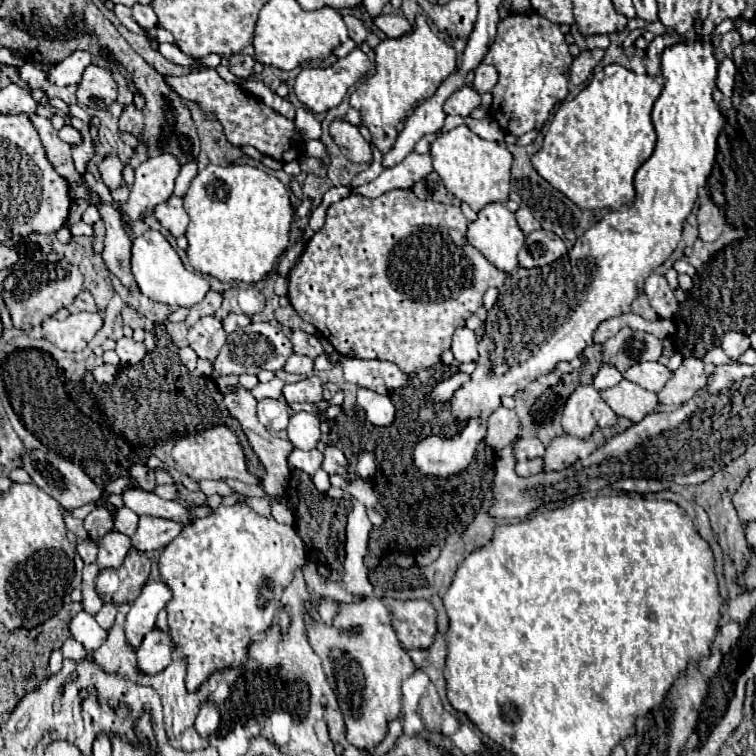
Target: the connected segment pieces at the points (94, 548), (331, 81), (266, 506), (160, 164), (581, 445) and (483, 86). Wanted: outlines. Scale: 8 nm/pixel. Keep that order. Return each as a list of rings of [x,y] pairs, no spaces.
[[[78,539],[78,543],[76,543],[76,551],[80,553],[80,557],[82,557],[84,563],[94,563],[94,561],[96,561],[96,553],[98,553],[98,545],[96,545],[94,541]]]
[[[358,47],[346,55],[344,59],[338,59],[336,65],[326,67],[326,69],[314,69],[314,67],[306,67],[298,73],[296,83],[294,83],[294,93],[298,97],[298,101],[310,109],[312,113],[324,113],[332,107],[338,107],[340,101],[344,99],[348,87],[352,87],[360,77],[364,77],[370,69],[370,59],[366,53],[362,53]]]
[[[244,497],[240,503],[246,503],[252,511],[256,511],[262,517],[270,517],[270,503],[268,499],[256,499],[256,497]]]
[[[168,153],[160,157],[150,157],[136,169],[136,179],[130,189],[126,203],[110,203],[128,223],[140,221],[146,215],[154,213],[158,203],[168,201],[174,189],[174,181],[180,173],[180,165],[176,165],[174,157]]]
[[[618,417],[618,423],[612,429],[598,429],[588,441],[578,441],[578,437],[570,437],[570,435],[556,437],[546,449],[544,471],[562,471],[570,467],[576,459],[588,457],[604,439],[610,439],[612,435],[624,431],[630,425],[632,423],[628,419]]]
[[[480,63],[480,65],[476,67],[476,71],[474,71],[474,81],[472,81],[472,85],[474,85],[474,89],[482,95],[482,93],[488,93],[488,91],[496,85],[496,77],[498,77],[496,67]]]

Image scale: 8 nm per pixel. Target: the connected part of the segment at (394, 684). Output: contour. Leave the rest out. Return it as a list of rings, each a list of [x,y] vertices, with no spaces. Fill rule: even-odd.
[[[364,597],[360,603],[340,605],[340,611],[334,619],[334,625],[324,625],[318,619],[308,617],[308,637],[312,649],[322,657],[322,665],[326,673],[332,673],[338,703],[344,715],[346,725],[346,739],[350,745],[362,751],[372,751],[388,733],[388,723],[402,713],[402,681],[414,675],[416,665],[406,655],[404,647],[400,645],[396,631],[392,629],[392,619],[388,607],[378,601],[376,597]]]

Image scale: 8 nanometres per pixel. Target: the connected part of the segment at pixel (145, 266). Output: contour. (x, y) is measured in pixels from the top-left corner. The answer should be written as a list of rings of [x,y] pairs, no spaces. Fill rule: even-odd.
[[[154,229],[132,241],[132,273],[136,277],[138,289],[146,297],[170,307],[194,307],[210,291],[208,281],[200,273],[190,273],[182,265],[174,247],[160,235],[160,231]]]

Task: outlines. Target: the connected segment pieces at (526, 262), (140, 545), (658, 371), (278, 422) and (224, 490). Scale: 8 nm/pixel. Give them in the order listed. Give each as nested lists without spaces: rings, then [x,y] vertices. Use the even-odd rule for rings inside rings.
[[[538,229],[526,235],[526,243],[518,255],[518,261],[520,261],[520,267],[532,269],[532,267],[544,267],[560,259],[562,255],[566,255],[564,241],[552,231]]]
[[[140,517],[136,533],[130,537],[130,547],[138,549],[142,553],[150,553],[154,549],[166,547],[178,533],[182,531],[182,525],[176,525],[174,521],[164,521],[158,517]]]
[[[640,363],[640,365],[632,365],[632,369],[628,369],[624,373],[624,377],[636,385],[640,385],[646,391],[654,391],[658,393],[666,381],[672,377],[672,371],[668,367],[664,367],[662,363]]]
[[[262,399],[258,403],[258,419],[268,429],[274,429],[274,431],[286,429],[290,419],[288,403],[284,399]]]
[[[200,481],[200,491],[206,495],[206,497],[212,497],[212,495],[222,495],[222,497],[230,497],[234,495],[234,491],[224,485],[222,481]]]

